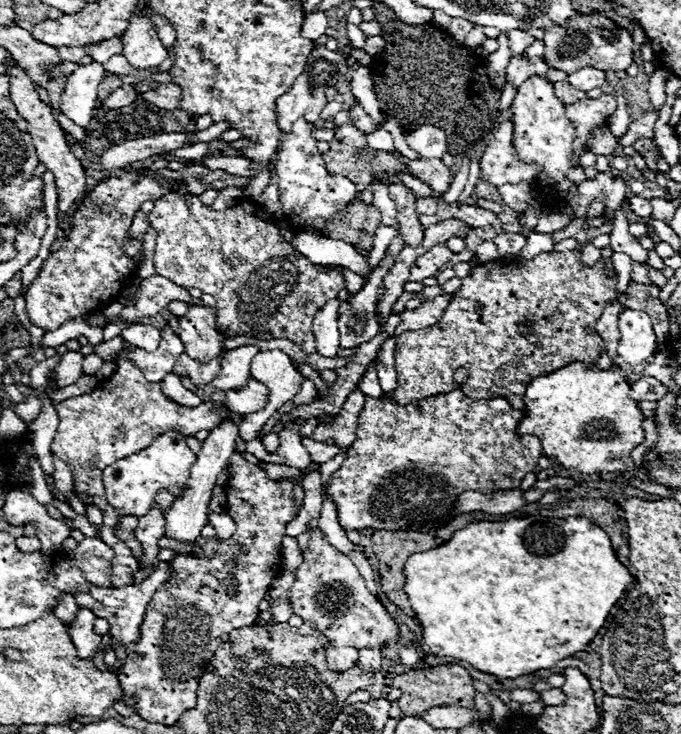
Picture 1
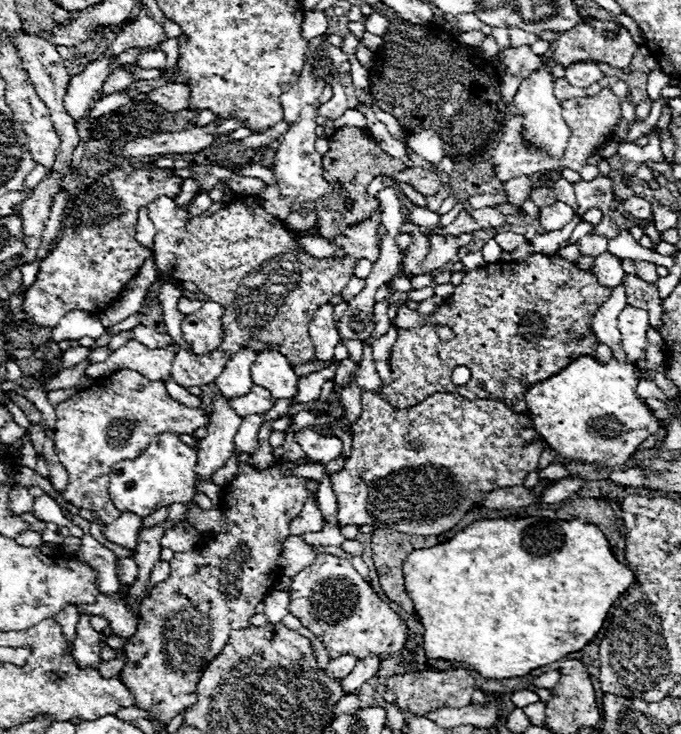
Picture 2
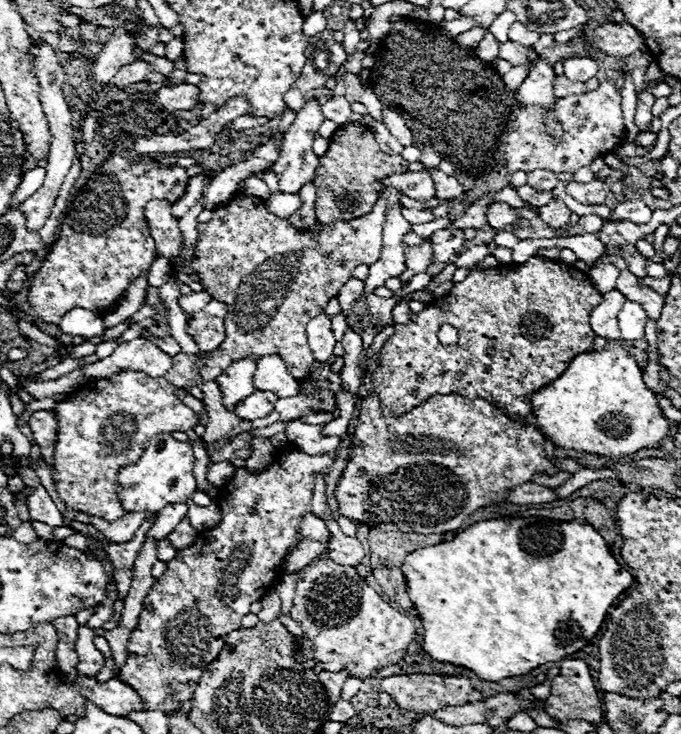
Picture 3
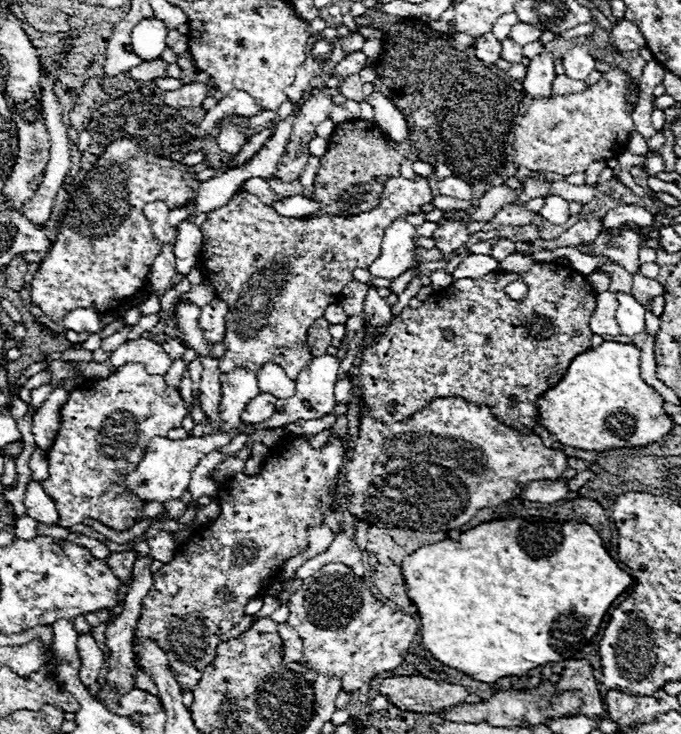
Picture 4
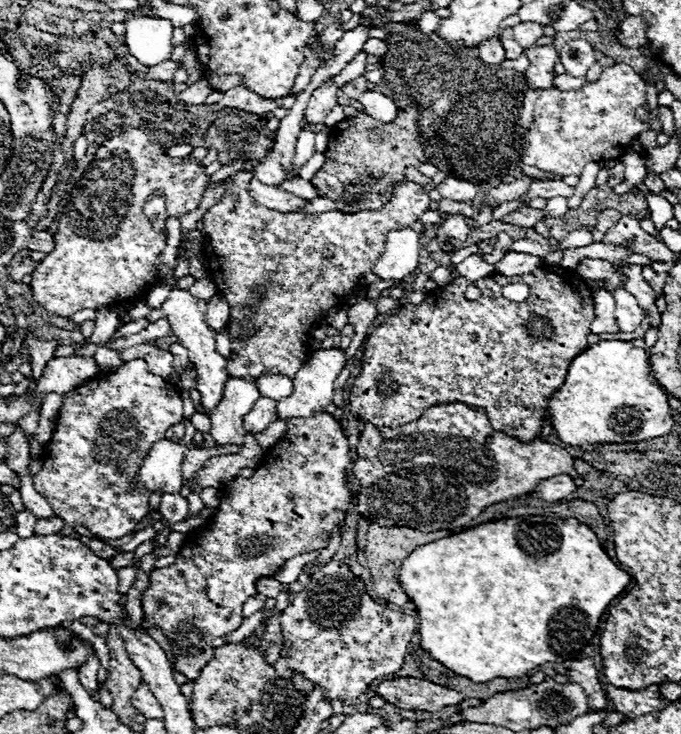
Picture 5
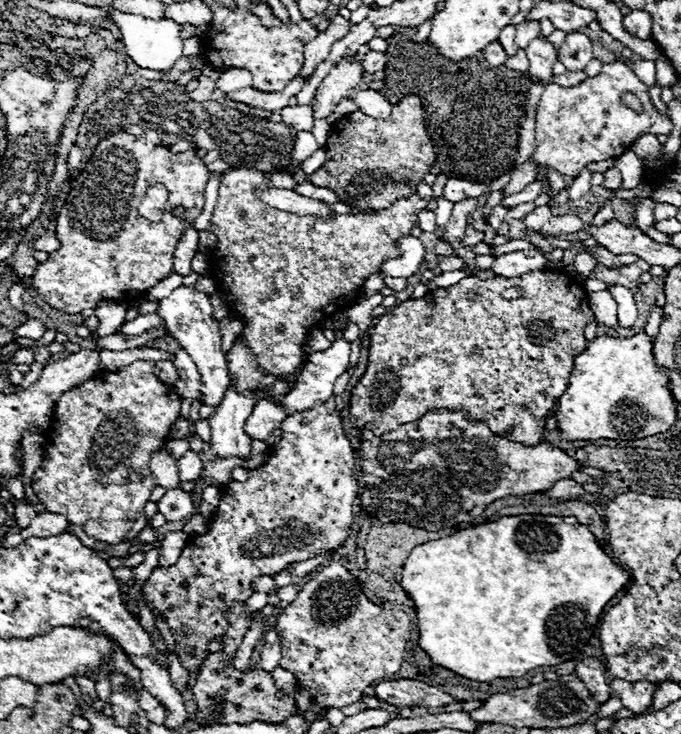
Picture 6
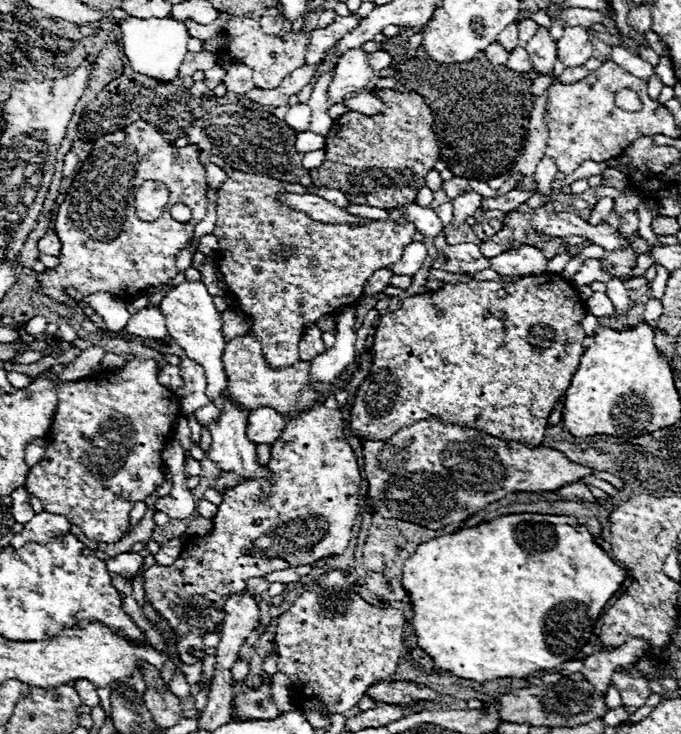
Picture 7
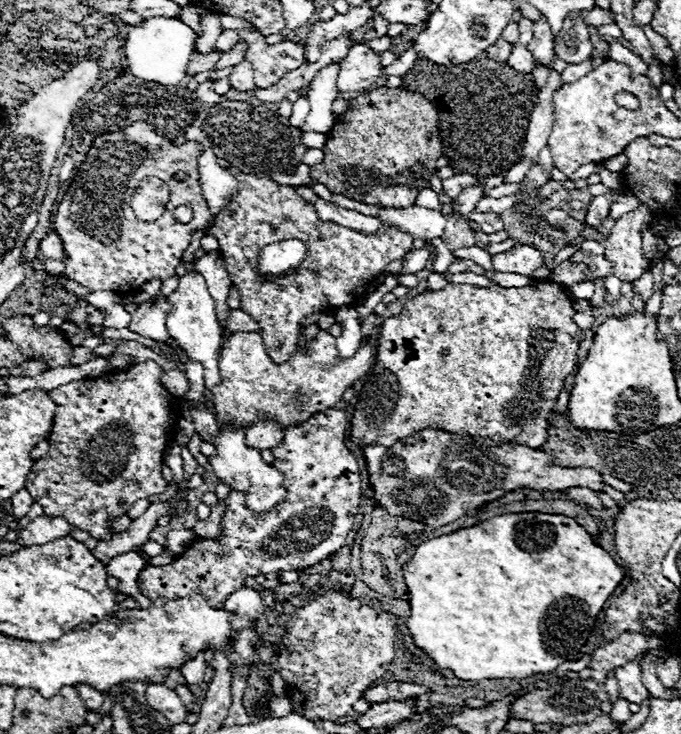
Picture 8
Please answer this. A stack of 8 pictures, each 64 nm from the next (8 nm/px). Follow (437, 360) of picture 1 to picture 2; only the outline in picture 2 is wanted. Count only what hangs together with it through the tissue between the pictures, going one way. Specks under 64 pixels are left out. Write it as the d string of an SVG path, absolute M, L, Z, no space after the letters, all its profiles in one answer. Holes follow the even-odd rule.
M532 254L524 262L504 262L486 264L478 270L470 270L464 280L454 288L452 296L438 306L424 326L418 328L398 328L398 340L390 350L390 372L392 380L388 386L380 388L380 396L392 408L410 408L438 390L454 390L464 398L494 398L516 410L516 414L526 414L522 406L522 394L538 382L544 382L574 362L578 356L594 356L598 338L592 332L594 312L610 296L610 288L598 284L590 270L576 268L574 262L562 260L560 256ZM444 324L454 330L454 340L442 342L436 334L436 326ZM456 366L470 368L472 376L464 386L452 382L452 370Z

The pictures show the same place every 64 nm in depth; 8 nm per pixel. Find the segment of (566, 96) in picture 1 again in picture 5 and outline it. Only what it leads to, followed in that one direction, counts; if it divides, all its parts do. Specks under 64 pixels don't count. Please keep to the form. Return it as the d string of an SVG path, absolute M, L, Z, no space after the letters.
M560 74L554 78L554 86L560 88L560 90L578 90L586 84L586 76L570 76L570 74Z

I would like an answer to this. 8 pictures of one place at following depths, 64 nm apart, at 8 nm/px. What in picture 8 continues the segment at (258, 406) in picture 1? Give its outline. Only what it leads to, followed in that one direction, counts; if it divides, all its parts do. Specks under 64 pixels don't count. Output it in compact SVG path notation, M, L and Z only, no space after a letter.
M258 422L250 428L250 432L246 432L246 444L254 450L272 450L282 442L282 430L274 428L272 424L264 424Z

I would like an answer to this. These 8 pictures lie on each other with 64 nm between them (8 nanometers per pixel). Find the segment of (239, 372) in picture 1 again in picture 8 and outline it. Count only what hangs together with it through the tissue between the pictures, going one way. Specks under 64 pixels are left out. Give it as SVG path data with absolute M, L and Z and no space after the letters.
M220 430L220 434L214 440L214 446L218 450L216 456L208 458L210 466L216 474L218 480L226 482L230 486L230 490L240 490L246 494L246 508L256 512L256 514L264 514L270 512L272 508L276 508L278 504L282 504L286 500L286 488L282 486L284 476L270 464L266 464L262 460L262 456L256 450L250 450L244 442L244 430L238 432L228 432L228 430Z

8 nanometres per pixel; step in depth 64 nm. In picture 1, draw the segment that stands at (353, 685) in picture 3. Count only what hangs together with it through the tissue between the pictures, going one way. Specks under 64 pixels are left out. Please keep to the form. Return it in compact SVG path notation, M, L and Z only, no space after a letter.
M359 650L358 664L364 672L380 672L382 652L380 650Z

